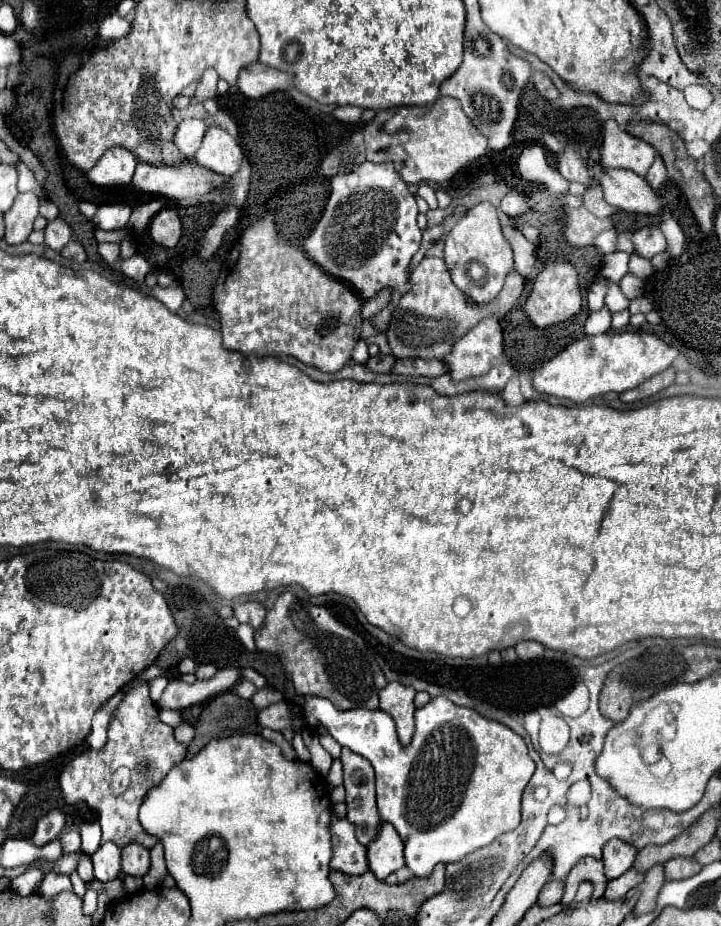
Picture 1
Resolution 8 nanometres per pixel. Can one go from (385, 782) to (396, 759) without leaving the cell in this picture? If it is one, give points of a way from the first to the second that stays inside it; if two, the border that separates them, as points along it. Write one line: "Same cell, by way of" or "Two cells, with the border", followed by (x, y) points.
Same cell, by way of (394, 780)

